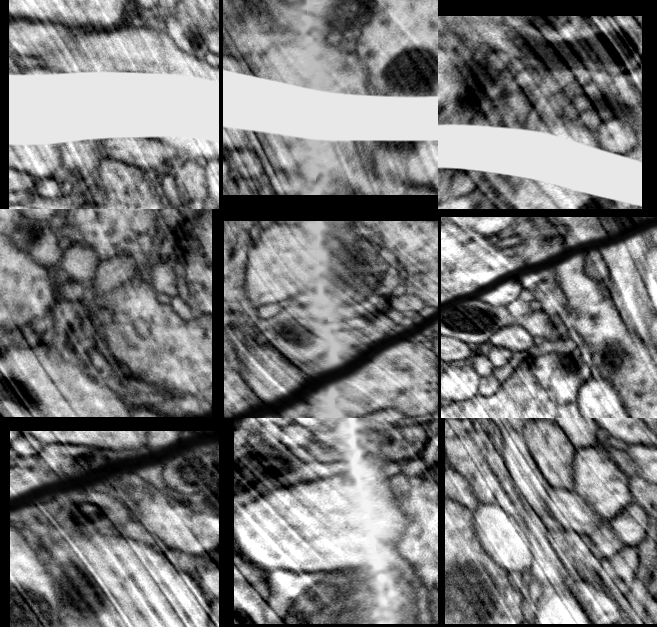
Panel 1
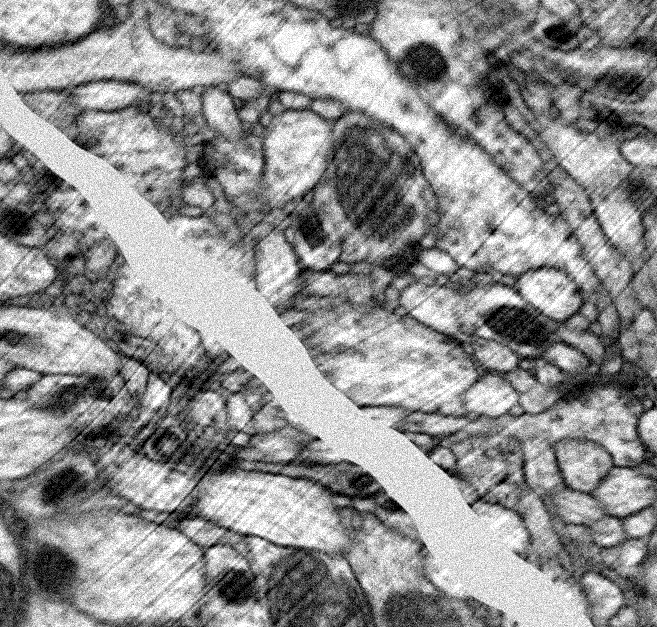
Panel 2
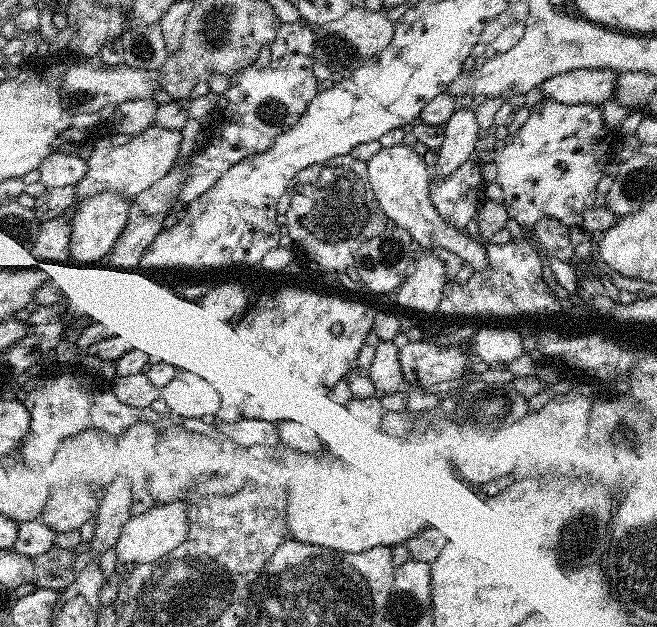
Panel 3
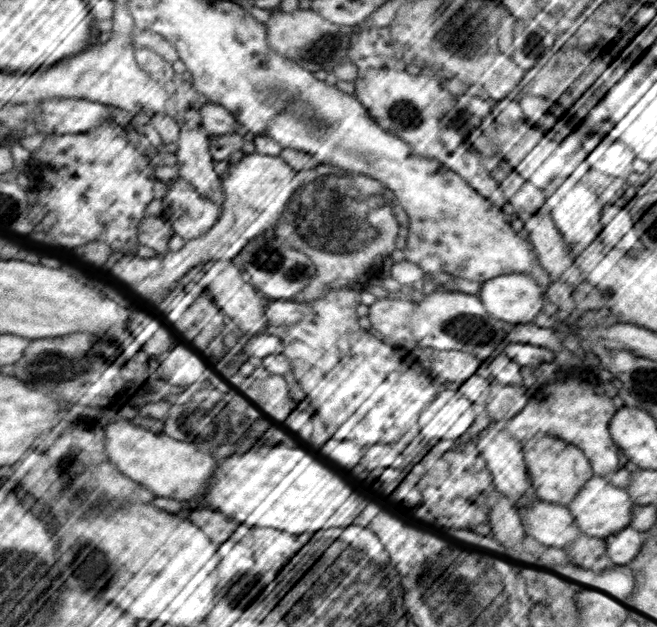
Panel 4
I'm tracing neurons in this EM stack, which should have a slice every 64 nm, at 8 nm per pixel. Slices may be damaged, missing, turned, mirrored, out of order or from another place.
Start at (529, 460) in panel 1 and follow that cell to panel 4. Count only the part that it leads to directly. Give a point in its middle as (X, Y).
(503, 452)

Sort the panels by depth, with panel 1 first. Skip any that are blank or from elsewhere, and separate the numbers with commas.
1, 2, 3, 4

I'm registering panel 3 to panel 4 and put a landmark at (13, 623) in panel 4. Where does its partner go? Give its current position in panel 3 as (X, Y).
(650, 602)

